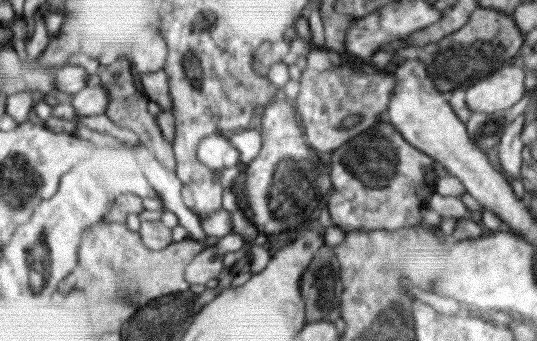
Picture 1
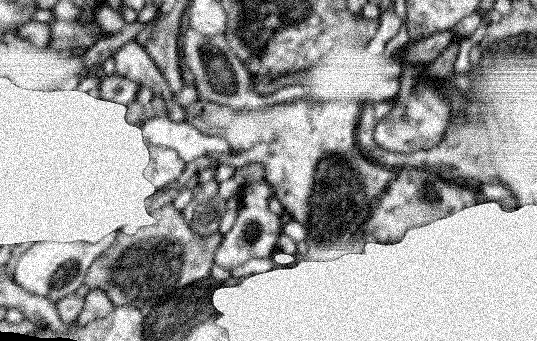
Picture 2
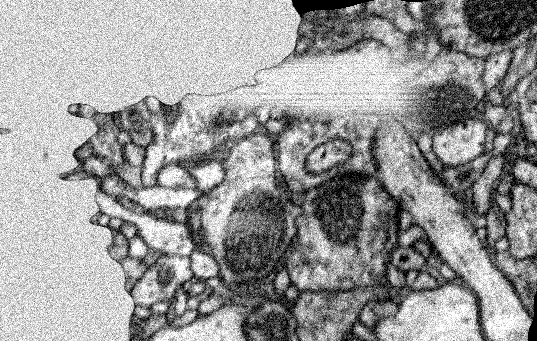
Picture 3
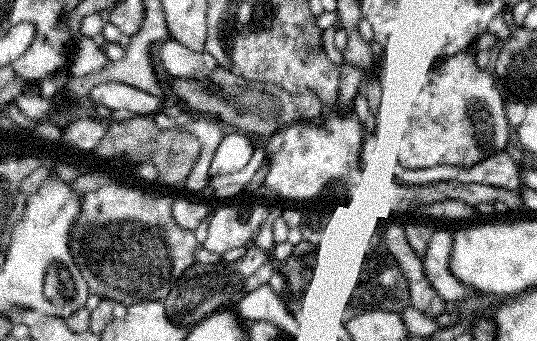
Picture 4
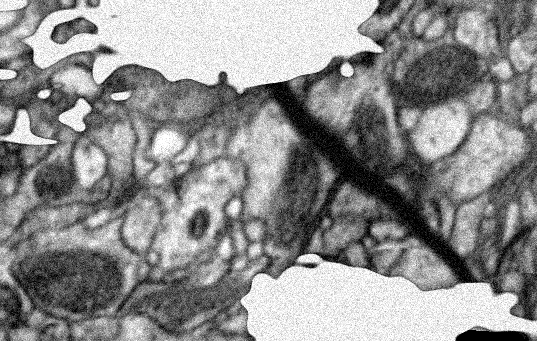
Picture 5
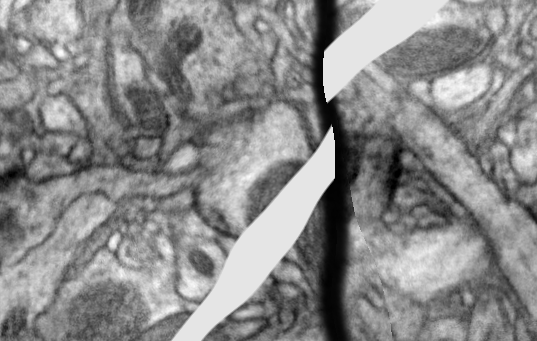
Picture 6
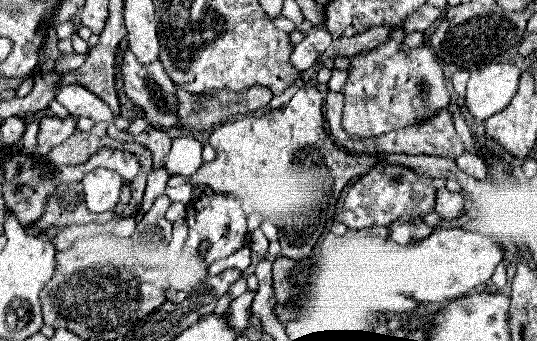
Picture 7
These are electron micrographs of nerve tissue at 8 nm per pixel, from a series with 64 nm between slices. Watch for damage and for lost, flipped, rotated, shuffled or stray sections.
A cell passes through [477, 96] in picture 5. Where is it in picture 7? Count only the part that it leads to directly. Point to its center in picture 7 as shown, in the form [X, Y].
[534, 42]

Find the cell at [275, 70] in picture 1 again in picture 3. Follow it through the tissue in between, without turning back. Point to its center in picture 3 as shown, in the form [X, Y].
[264, 111]

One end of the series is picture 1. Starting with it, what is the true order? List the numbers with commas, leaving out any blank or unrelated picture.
1, 3, 6, 2, 7, 4, 5

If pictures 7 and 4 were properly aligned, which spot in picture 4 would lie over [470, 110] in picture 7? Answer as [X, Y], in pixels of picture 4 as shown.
[526, 141]

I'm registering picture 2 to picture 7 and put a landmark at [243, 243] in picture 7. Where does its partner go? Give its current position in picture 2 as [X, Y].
[272, 245]

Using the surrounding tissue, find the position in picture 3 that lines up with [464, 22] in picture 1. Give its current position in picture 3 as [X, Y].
[428, 68]

